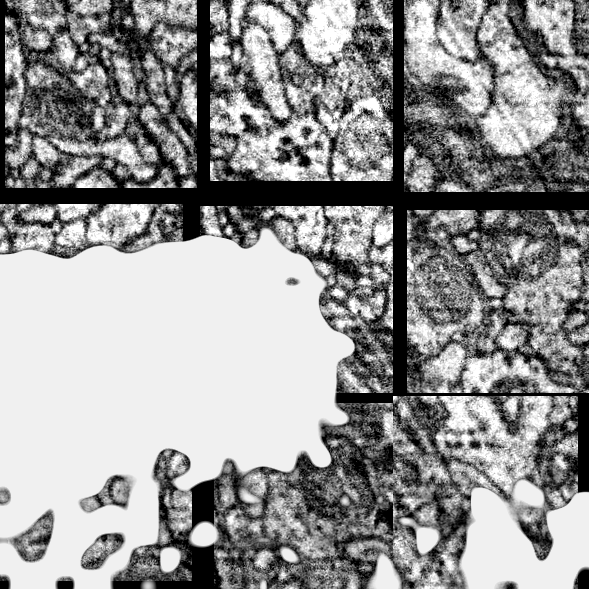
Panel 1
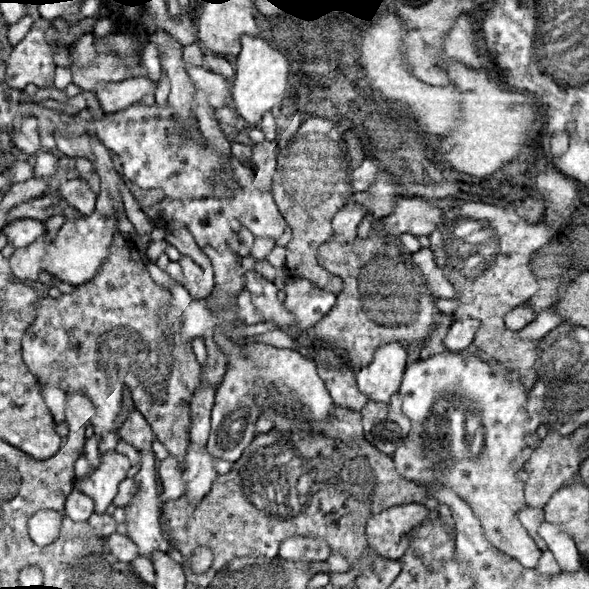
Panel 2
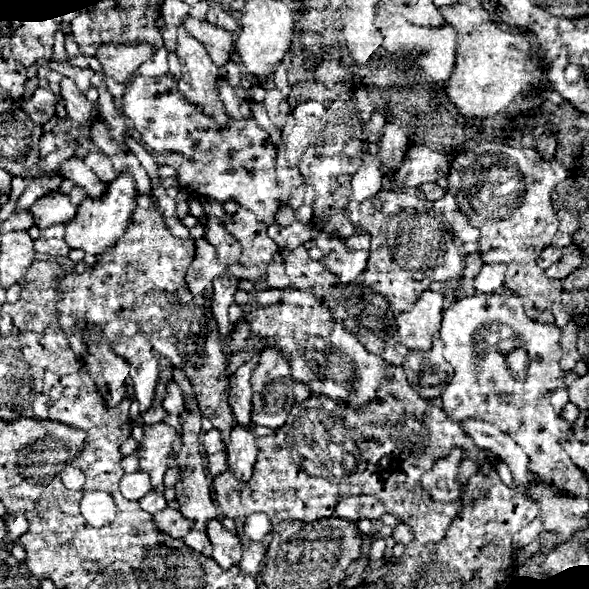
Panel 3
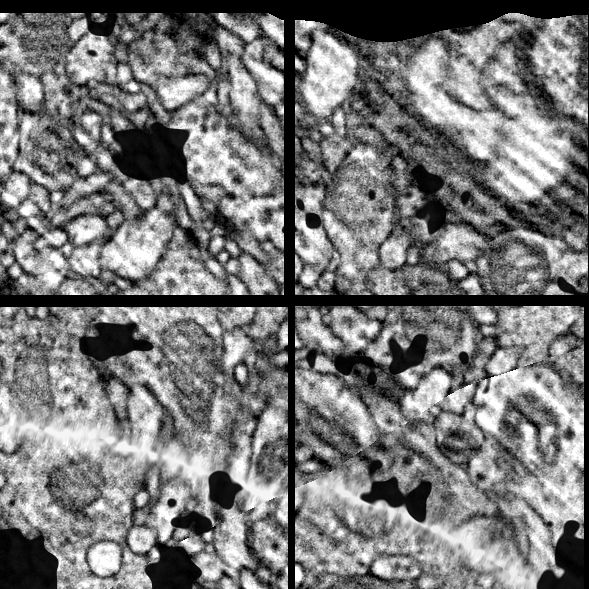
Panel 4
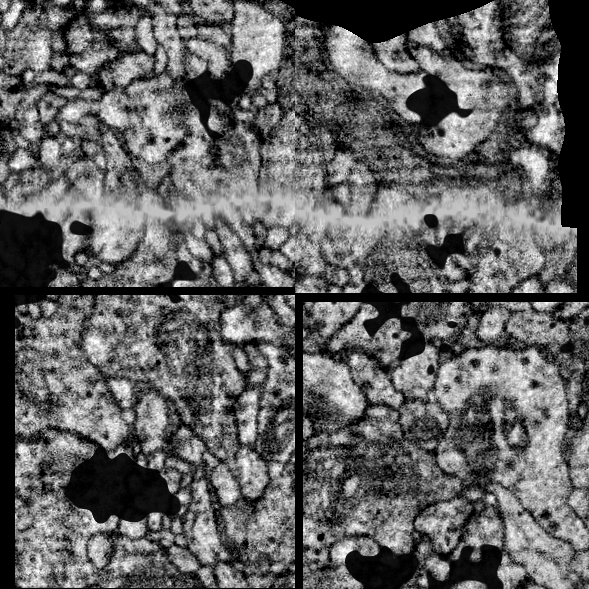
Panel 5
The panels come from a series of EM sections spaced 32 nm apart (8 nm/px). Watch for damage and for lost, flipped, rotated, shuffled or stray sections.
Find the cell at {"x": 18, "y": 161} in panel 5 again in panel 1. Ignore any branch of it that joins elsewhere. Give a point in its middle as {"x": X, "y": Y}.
{"x": 98, "y": 119}

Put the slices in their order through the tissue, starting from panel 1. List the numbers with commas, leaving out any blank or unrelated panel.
1, 3, 4, 2, 5

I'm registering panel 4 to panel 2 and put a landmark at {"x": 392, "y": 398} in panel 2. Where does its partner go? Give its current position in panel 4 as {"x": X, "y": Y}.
{"x": 465, "y": 409}

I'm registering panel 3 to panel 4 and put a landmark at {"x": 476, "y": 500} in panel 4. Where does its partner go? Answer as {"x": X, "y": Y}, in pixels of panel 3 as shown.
{"x": 453, "y": 434}

